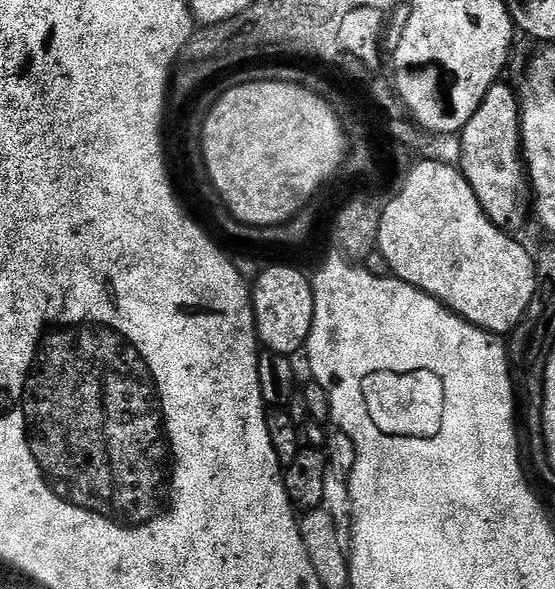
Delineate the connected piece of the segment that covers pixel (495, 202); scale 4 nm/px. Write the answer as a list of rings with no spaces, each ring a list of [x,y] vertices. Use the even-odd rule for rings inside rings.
[[[507,81],[495,82],[482,96],[482,104],[478,104],[478,112],[470,116],[470,120],[458,135],[460,141],[460,162],[458,169],[466,176],[470,188],[474,188],[474,196],[478,196],[478,204],[482,204],[482,212],[492,221],[499,230],[509,232],[520,232],[527,220],[530,218],[530,183],[526,173],[526,167],[522,157],[520,145],[520,99],[517,91],[511,90]]]

